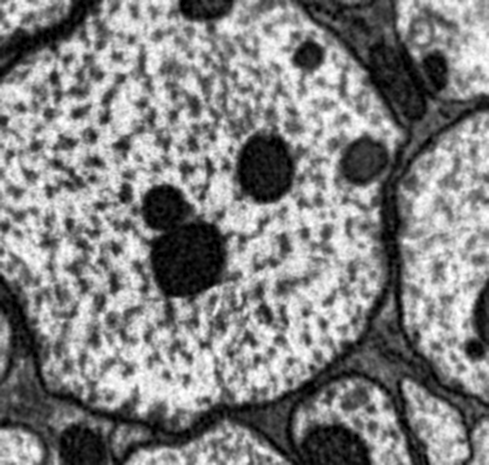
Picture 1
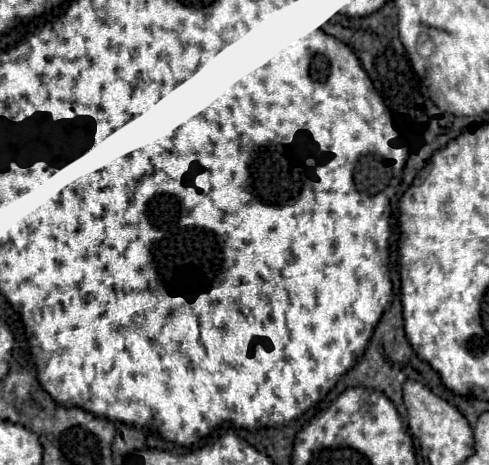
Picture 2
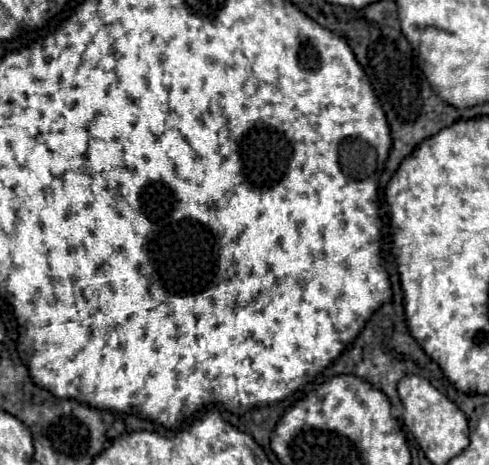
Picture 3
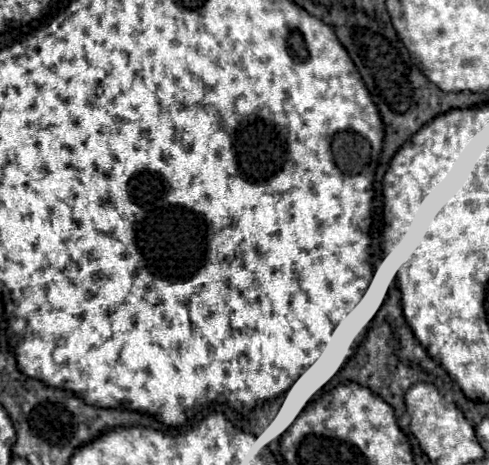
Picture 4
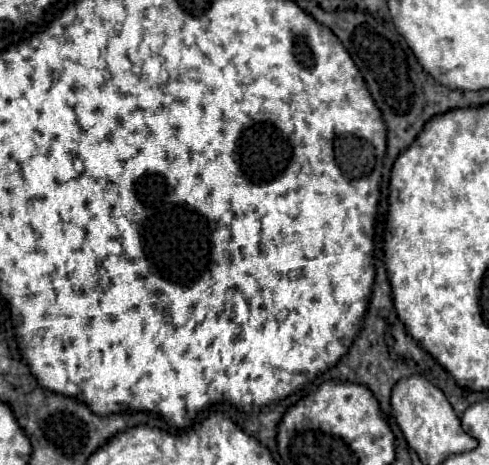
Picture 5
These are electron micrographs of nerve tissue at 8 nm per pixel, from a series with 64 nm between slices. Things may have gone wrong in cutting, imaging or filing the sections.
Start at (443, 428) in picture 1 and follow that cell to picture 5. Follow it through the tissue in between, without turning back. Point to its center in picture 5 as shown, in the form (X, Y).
(432, 429)

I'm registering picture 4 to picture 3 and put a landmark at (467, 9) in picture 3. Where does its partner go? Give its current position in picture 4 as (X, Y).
(457, 7)

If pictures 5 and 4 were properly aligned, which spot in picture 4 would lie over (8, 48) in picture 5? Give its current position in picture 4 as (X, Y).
(4, 45)

